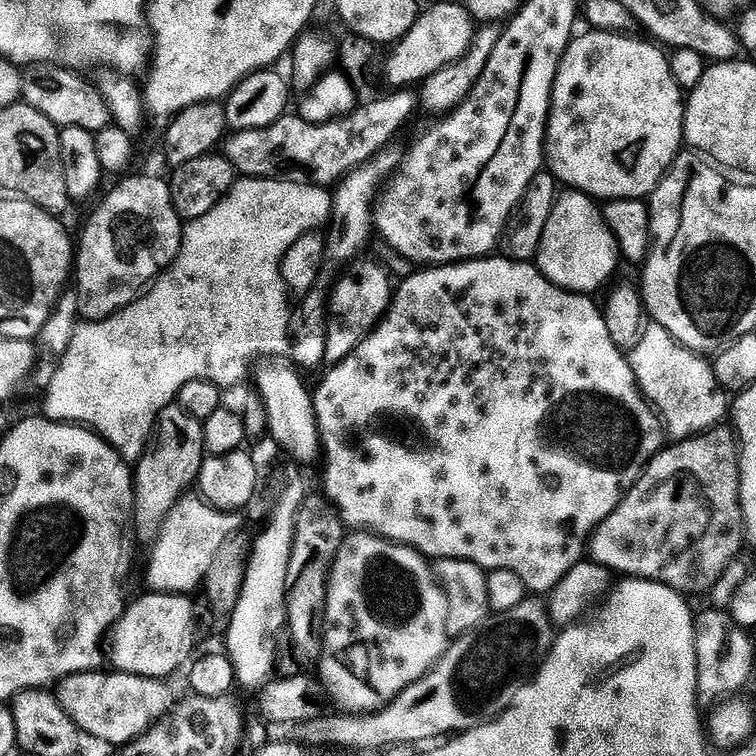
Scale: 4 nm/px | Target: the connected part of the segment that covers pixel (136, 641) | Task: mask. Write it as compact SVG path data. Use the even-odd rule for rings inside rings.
M146 592L136 602L125 607L124 615L113 625L108 642L108 660L111 667L118 672L152 679L169 679L169 675L182 667L192 652L192 643L196 640L196 612L187 595L179 593Z

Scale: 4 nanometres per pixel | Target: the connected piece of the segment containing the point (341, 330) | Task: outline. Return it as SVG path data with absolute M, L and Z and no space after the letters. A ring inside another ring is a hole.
M353 263L349 272L340 281L337 279L331 289L325 350L325 361L329 365L341 364L371 334L392 305L394 284L389 273L379 263L360 263Z

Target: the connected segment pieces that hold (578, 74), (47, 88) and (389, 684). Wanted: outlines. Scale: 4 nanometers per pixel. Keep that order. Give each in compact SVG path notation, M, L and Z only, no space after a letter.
M586 32L585 36L577 35L569 44L556 71L552 109L548 111L548 132L544 135L547 171L565 189L585 192L600 202L643 201L651 197L682 151L685 93L678 82L674 82L674 74L670 74L668 56L660 53L655 43L647 39L635 40L632 34Z
M38 64L29 67L22 76L22 100L38 114L46 114L57 128L81 127L93 133L100 132L113 123L112 111L103 91L88 80L83 80L79 71L61 68L54 64Z
M356 530L345 539L340 552L336 555L336 561L332 564L332 572L328 576L328 593L324 603L324 614L322 617L322 639L320 641L320 673L318 679L323 691L337 704L339 711L344 714L369 714L385 709L393 700L399 698L404 690L410 685L418 683L423 676L427 676L441 656L448 648L450 637L448 635L448 597L444 595L444 589L436 574L433 565L425 557L421 556L415 548L407 544L397 544L396 541L388 539L381 534L369 534L364 530Z

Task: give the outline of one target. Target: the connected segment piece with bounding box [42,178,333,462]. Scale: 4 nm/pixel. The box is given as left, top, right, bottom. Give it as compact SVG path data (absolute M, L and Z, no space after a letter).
M240 178L237 179L235 186L228 191L227 196L223 196L223 198L218 202L218 206L214 206L214 210L210 210L206 214L202 214L196 220L189 220L184 225L184 237L182 238L182 246L180 247L180 253L178 254L178 258L172 263L171 266L165 272L161 272L159 276L156 277L154 283L145 291L138 299L136 299L130 306L126 306L121 312L115 312L110 318L106 318L105 320L90 320L87 322L77 323L76 328L72 332L72 336L68 340L68 343L63 345L62 352L64 352L64 357L60 360L60 365L56 368L56 373L52 376L52 381L48 384L48 397L44 400L44 408L42 408L43 415L47 416L49 420L58 420L61 424L74 424L77 426L83 426L93 432L96 435L101 436L110 447L113 448L117 454L120 455L123 460L129 462L135 462L140 459L141 456L144 455L144 450L146 447L145 441L136 440L136 432L148 432L148 434L155 433L156 431L156 421L160 419L160 415L162 414L162 410L166 410L170 407L173 402L180 395L180 388L182 386L186 386L186 382L194 382L195 380L205 380L206 382L210 382L211 384L217 384L221 390L228 390L228 388L232 388L235 384L240 384L244 379L249 376L253 371L252 363L255 360L260 360L263 356L280 356L276 358L284 358L289 355L290 352L290 333L289 328L291 326L291 320L294 317L293 309L292 311L288 309L288 299L290 299L290 293L288 291L288 284L284 280L284 275L282 274L282 270L280 267L282 266L282 262L284 261L284 255L286 254L286 250L290 250L290 246L294 246L294 242L298 242L298 238L302 238L305 233L311 232L313 230L319 229L321 226L319 224L327 225L329 221L332 219L332 201L333 201L333 193L329 191L327 187L321 186L319 184L306 184L302 180L257 180L255 178Z

